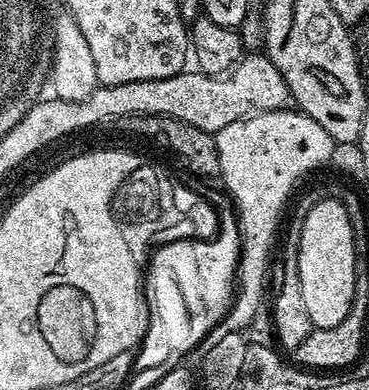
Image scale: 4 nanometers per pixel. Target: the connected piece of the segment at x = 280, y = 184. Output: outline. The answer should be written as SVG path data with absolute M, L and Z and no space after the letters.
M293 107L269 110L266 113L254 113L250 117L240 118L223 127L215 135L221 167L220 180L225 180L224 188L237 210L237 220L240 224L241 259L236 270L235 296L228 308L228 312L209 333L202 338L200 348L209 349L213 344L222 341L229 330L246 330L246 326L256 317L265 301L265 276L269 273L269 256L273 253L273 240L277 237L277 224L281 221L281 212L293 193L300 177L308 175L312 169L332 162L335 146L331 135L327 133L313 118Z

